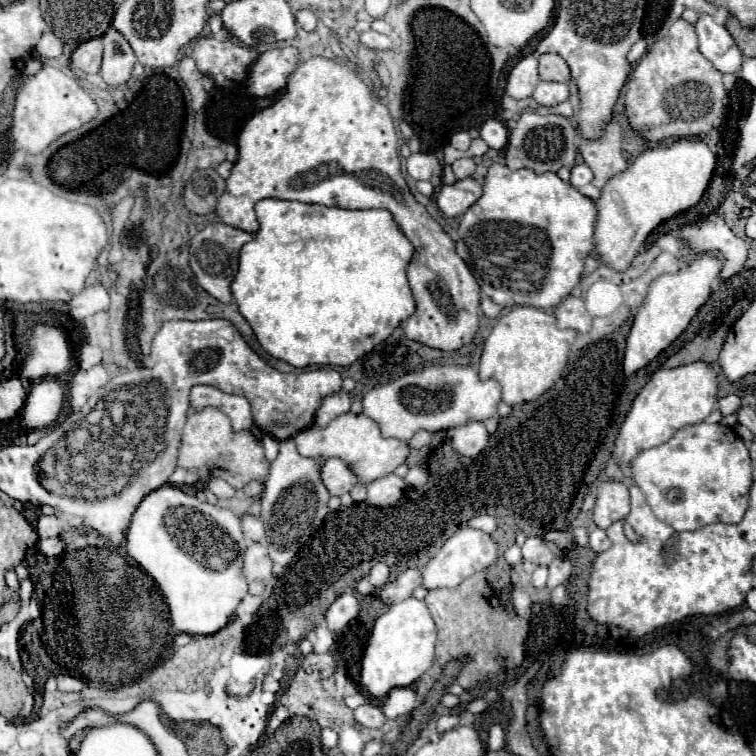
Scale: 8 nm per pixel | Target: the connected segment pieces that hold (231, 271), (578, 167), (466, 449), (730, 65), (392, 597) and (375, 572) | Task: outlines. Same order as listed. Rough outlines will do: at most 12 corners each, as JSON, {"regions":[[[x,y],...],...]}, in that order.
{"regions":[[[207,224],[191,238],[197,284],[233,302],[239,250],[253,234]],[[587,164],[571,168],[571,186],[581,188],[593,180]],[[483,422],[447,432],[461,456],[475,458],[489,442]],[[709,14],[695,24],[701,54],[721,72],[743,56]],[[405,570],[379,590],[385,604],[397,604],[419,586],[419,572]],[[379,562],[371,568],[373,586],[389,580],[389,566]]]}

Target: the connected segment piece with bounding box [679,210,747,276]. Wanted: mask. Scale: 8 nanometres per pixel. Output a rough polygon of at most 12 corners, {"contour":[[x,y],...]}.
{"contour":[[715,210],[681,226],[693,254],[721,252],[727,276],[747,258],[747,244]]}

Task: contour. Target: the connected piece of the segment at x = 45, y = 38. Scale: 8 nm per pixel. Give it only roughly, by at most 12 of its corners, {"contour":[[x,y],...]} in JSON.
{"contour":[[45,32],[37,44],[41,62],[59,58],[63,42],[53,32]]}

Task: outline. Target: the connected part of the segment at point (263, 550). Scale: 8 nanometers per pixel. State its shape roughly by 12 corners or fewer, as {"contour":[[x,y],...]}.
{"contour":[[253,542],[243,554],[249,594],[259,596],[271,578],[267,544]]}

